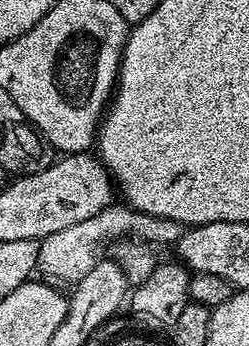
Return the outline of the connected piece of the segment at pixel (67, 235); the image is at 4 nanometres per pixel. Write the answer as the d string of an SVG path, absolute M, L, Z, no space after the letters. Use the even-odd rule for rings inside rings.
M112 204L97 212L97 216L89 216L89 220L81 220L81 224L69 224L69 228L61 228L61 232L53 232L53 236L38 239L37 270L44 279L54 280L56 283L78 284L85 276L89 276L89 272L93 272L95 265L104 257L103 245L106 242L111 244L116 240L134 240L148 244L156 244L155 242L175 244L183 235L184 229L183 223L177 220L143 214L140 210L132 210L126 204Z

